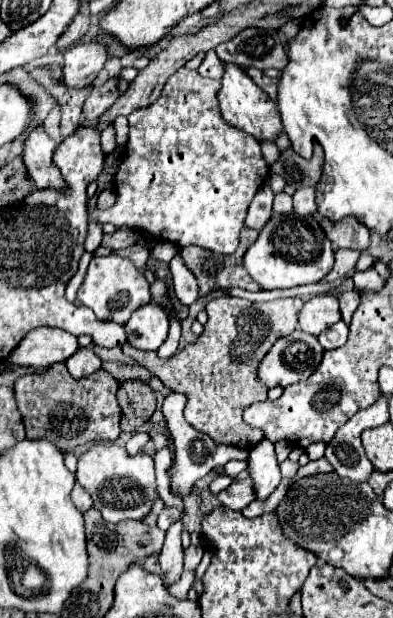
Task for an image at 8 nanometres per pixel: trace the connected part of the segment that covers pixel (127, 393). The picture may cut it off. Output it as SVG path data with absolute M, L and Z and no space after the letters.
M130 380L120 384L118 402L122 408L122 430L136 432L156 410L156 396L148 384Z

